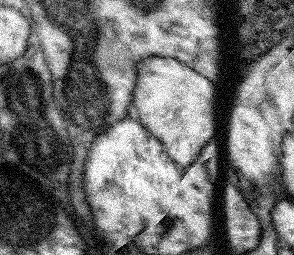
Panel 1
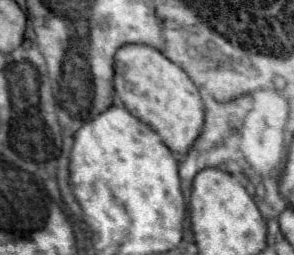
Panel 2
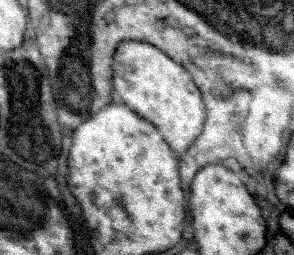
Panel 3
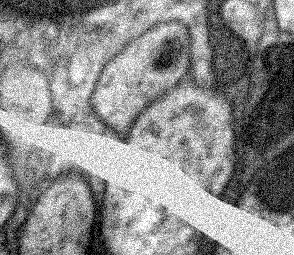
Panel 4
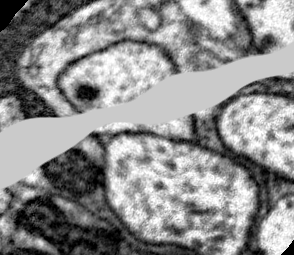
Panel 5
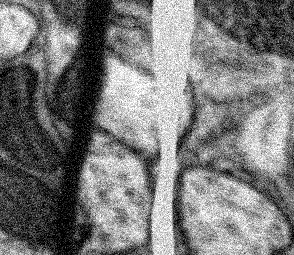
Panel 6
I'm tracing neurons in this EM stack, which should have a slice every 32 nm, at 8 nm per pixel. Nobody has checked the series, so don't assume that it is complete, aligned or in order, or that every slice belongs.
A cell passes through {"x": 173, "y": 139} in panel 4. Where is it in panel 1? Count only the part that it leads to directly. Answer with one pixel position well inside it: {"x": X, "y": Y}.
{"x": 142, "y": 195}

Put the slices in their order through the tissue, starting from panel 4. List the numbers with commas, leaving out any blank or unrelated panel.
4, 5, 3, 2, 6, 1

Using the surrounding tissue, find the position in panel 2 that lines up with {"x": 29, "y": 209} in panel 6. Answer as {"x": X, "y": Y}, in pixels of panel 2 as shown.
{"x": 15, "y": 204}

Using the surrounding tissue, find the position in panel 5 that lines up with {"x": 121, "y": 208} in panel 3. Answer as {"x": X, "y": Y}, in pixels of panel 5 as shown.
{"x": 198, "y": 213}

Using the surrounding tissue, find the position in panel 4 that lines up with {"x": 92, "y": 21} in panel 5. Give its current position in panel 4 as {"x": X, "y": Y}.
{"x": 108, "y": 27}

